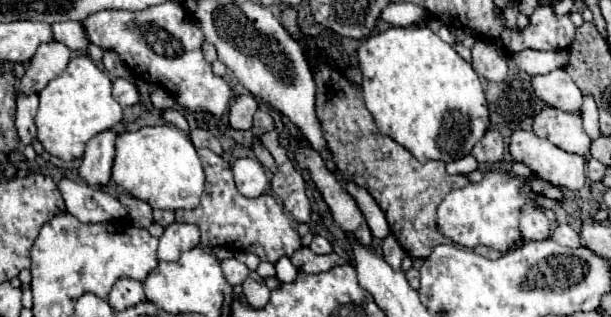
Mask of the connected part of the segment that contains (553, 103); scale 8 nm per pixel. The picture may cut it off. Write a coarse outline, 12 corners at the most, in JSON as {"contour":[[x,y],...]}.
{"contour":[[562,69],[532,77],[536,97],[568,113],[582,93]]}

